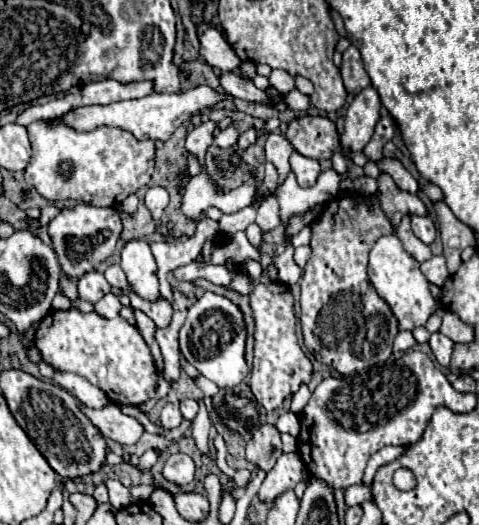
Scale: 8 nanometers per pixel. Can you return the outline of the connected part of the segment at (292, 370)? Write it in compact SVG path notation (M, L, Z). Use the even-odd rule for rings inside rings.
M238 272L236 280L230 284L232 290L250 296L250 306L256 320L254 332L254 364L252 364L252 378L250 388L254 398L266 408L276 410L282 402L292 396L300 384L308 384L312 376L312 364L302 352L298 338L296 338L296 318L294 318L294 300L282 282L268 282L268 284L252 284L252 280Z

